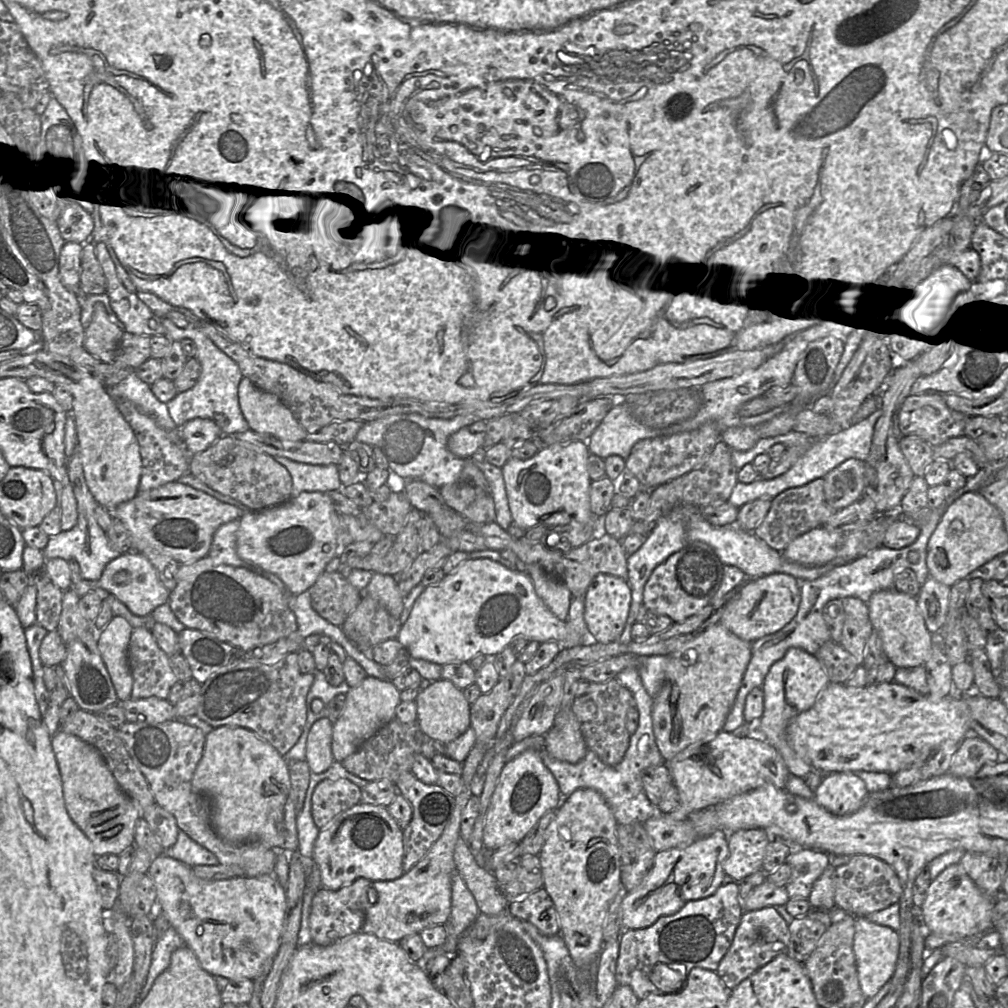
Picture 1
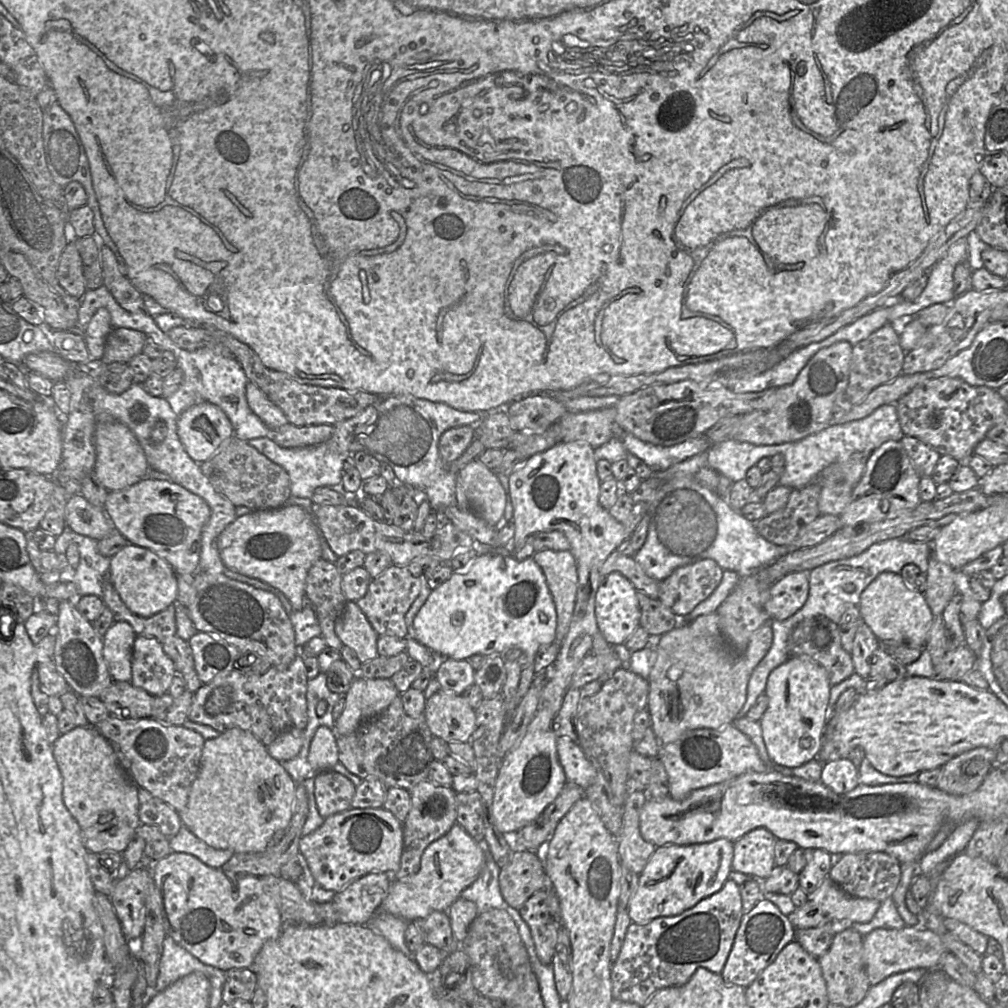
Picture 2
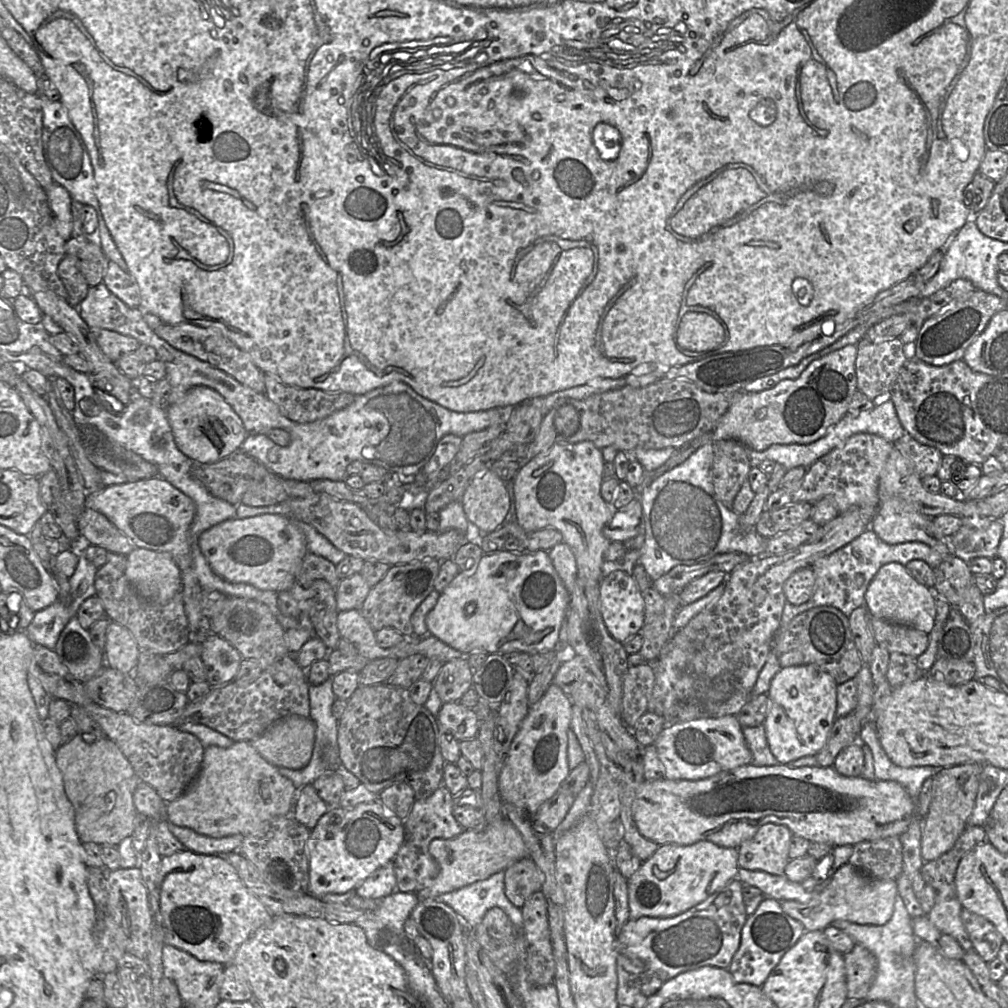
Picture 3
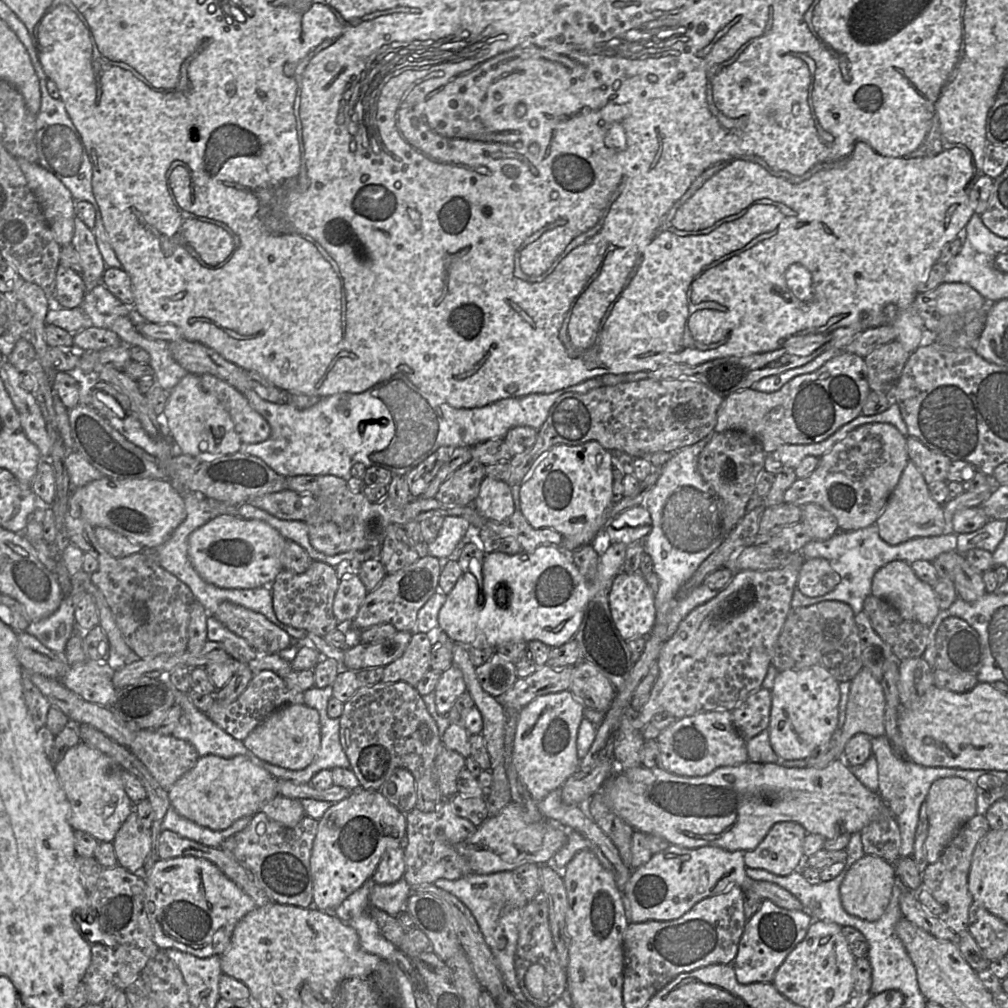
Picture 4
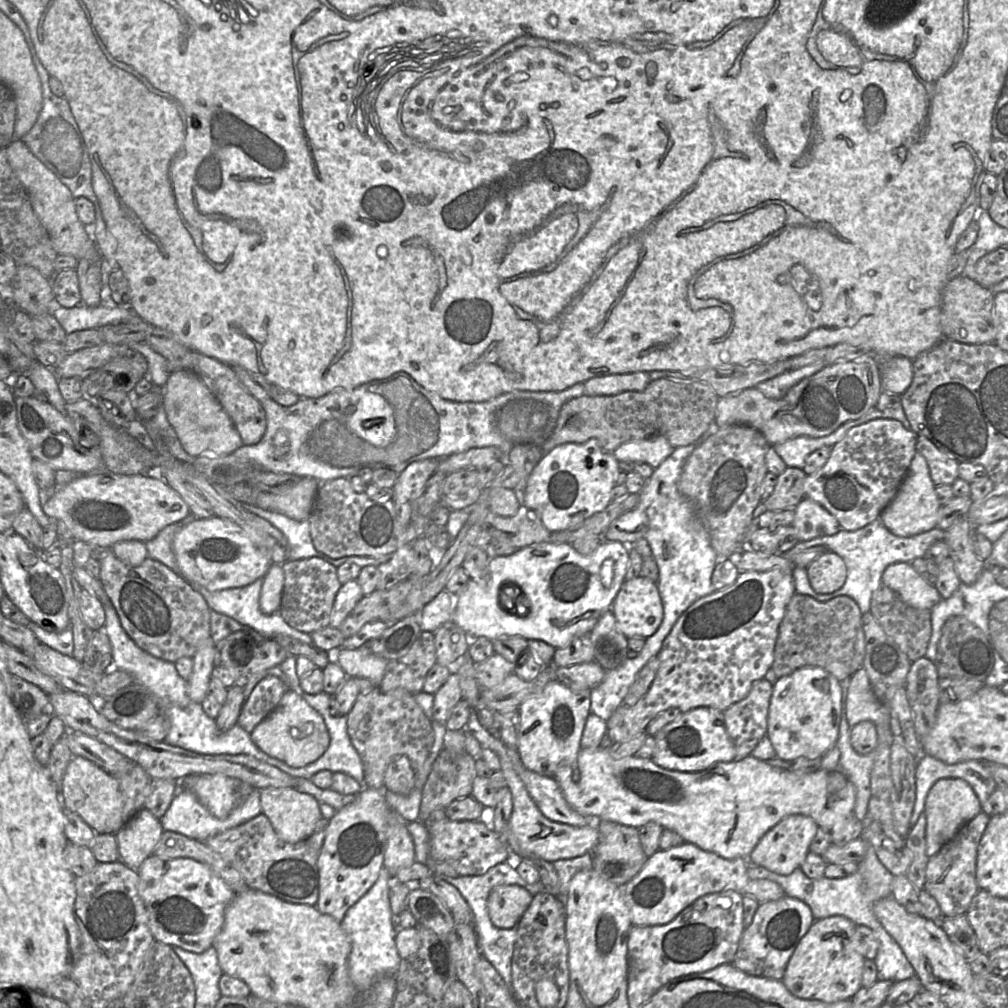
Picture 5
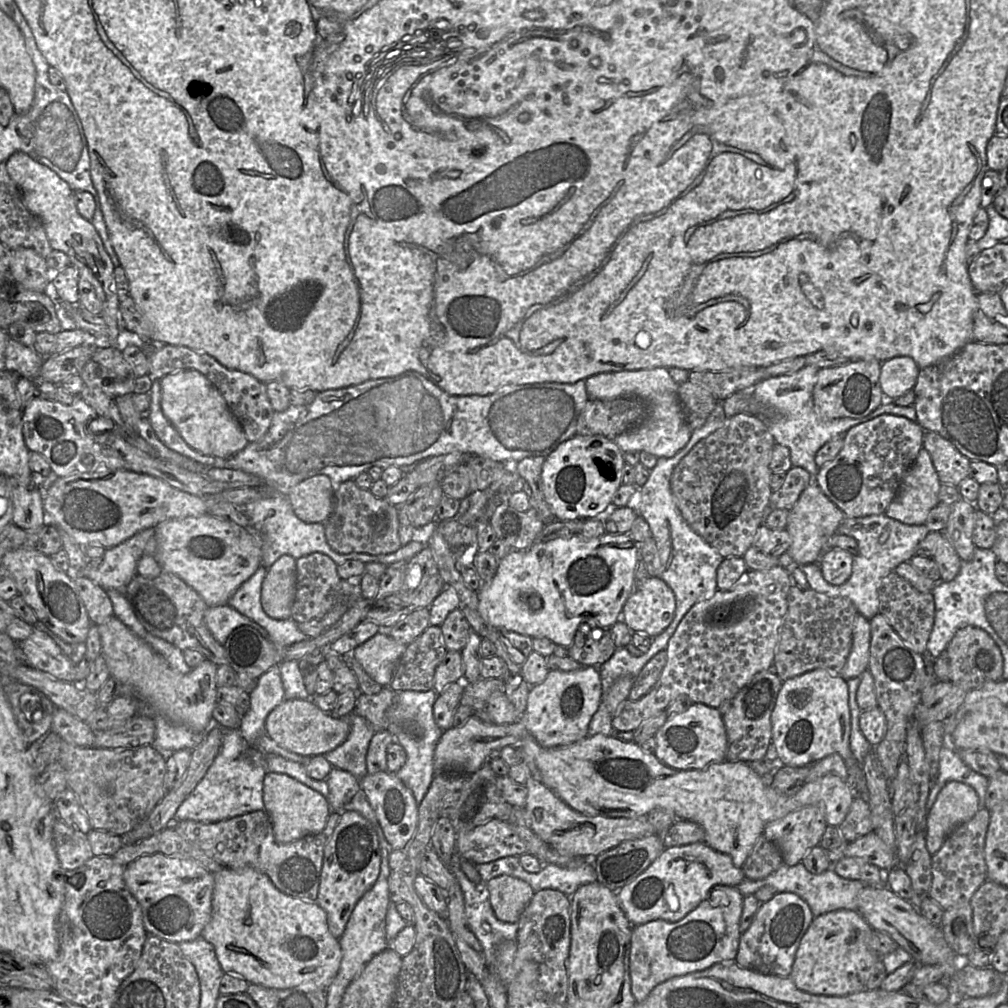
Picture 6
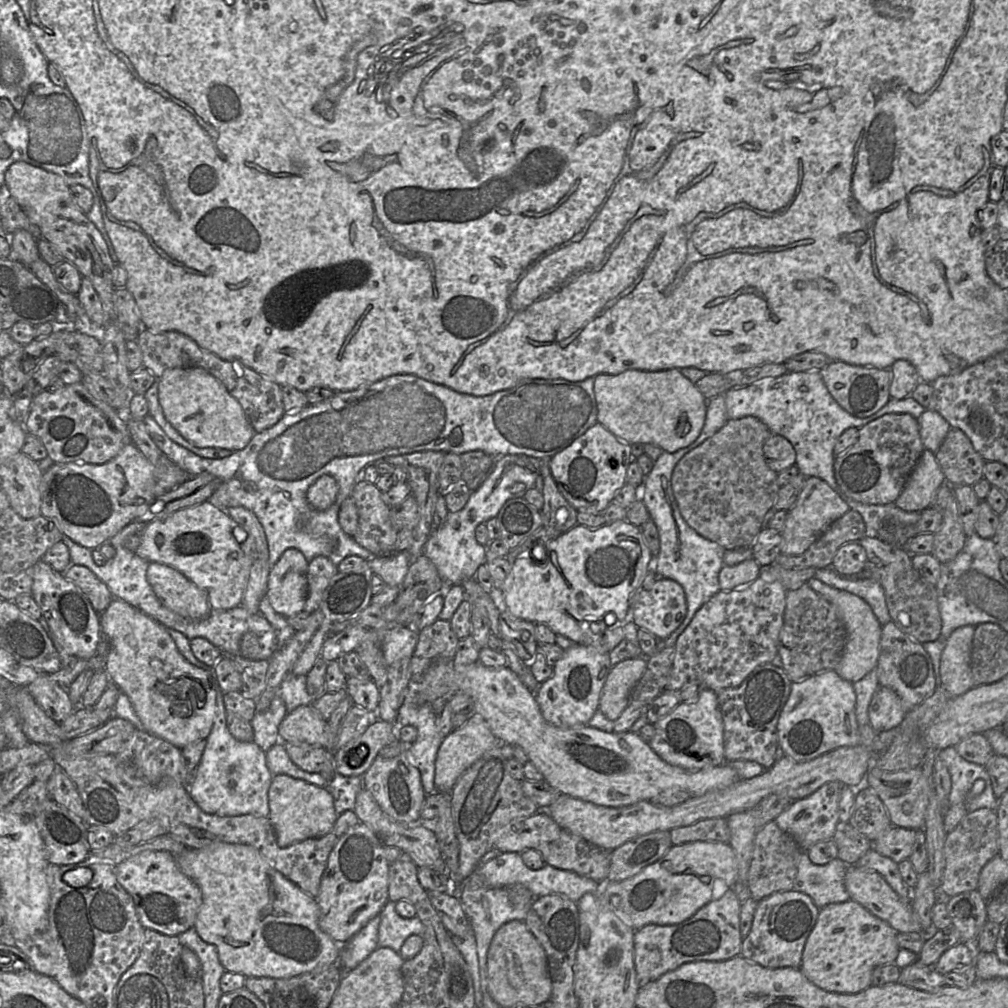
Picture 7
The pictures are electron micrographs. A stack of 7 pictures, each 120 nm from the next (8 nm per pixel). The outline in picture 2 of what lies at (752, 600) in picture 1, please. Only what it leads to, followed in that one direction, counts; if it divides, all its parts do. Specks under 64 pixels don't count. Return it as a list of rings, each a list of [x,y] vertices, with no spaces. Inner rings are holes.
[[[808,572],[788,573],[772,584],[765,610],[771,620],[785,620],[803,607],[808,594]]]

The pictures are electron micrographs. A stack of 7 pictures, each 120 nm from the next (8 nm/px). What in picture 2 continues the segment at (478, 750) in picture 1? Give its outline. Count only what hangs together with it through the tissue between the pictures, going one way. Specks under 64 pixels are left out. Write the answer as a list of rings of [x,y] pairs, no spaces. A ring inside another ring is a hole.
[[[458,823],[441,838],[427,846],[421,856],[419,871],[411,877],[392,879],[387,897],[379,911],[387,912],[408,922],[423,919],[433,911],[447,911],[460,897],[461,892],[472,884],[482,871],[484,852]]]

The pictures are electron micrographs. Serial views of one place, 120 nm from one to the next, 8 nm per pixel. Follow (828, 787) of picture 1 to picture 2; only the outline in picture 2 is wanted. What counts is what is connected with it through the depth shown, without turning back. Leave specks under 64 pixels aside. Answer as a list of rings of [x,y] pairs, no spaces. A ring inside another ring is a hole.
[[[836,759],[823,763],[820,782],[836,794],[846,794],[859,785],[859,776],[850,759]]]

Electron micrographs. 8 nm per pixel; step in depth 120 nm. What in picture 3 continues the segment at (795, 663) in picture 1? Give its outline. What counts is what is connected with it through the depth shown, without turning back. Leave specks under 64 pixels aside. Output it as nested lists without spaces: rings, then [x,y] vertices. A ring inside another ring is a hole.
[[[814,664],[781,668],[771,680],[769,706],[763,722],[770,750],[778,764],[815,756],[824,746],[836,720],[837,683]]]

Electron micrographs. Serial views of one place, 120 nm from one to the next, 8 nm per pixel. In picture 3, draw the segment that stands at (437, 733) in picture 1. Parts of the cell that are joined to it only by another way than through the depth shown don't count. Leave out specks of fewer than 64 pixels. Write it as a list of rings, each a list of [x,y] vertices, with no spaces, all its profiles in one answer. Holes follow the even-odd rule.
[[[459,702],[443,703],[436,720],[439,733],[442,729],[458,741],[473,739],[477,735],[478,719],[475,711]]]

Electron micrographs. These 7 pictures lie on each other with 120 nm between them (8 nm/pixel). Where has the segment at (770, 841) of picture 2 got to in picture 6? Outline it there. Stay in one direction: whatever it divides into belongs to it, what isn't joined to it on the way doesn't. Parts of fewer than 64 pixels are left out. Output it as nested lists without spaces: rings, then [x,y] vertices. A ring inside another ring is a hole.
[[[810,805],[769,822],[764,829],[763,835],[779,848],[784,864],[793,866],[800,863],[808,851],[820,845],[819,843],[827,827],[828,824],[822,808],[818,805]]]

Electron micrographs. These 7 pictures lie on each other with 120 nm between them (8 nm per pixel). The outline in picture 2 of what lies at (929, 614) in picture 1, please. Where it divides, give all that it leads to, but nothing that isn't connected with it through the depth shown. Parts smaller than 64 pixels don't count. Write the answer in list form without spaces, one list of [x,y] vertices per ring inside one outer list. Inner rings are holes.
[[[933,554],[926,572],[924,596],[934,617],[942,613],[955,593],[955,570]]]

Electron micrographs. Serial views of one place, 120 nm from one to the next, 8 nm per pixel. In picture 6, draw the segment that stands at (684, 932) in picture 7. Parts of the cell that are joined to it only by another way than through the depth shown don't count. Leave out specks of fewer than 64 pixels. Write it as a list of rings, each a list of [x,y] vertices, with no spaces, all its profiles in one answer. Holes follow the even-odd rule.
[[[716,885],[700,904],[676,922],[653,920],[632,928],[629,950],[631,992],[636,1003],[643,1001],[658,984],[692,972],[705,970],[722,961],[734,961],[738,952],[741,932],[740,918],[744,896],[737,887]]]

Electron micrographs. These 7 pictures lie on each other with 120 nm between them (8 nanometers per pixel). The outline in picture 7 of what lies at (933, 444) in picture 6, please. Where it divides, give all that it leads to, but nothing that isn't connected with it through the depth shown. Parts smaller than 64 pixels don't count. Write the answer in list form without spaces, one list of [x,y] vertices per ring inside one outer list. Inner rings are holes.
[[[951,428],[939,449],[934,453],[945,476],[953,488],[973,486],[983,478],[985,460],[974,449],[970,439],[958,428]]]

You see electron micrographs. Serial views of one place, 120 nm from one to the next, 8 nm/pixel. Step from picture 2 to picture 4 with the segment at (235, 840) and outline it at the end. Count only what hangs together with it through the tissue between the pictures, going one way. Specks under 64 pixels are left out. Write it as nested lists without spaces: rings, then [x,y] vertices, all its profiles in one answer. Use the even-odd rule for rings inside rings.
[[[213,754],[201,756],[194,767],[182,775],[168,790],[170,805],[178,814],[212,830],[224,830],[242,817],[254,816],[277,795],[279,795],[277,779],[245,755],[236,755],[231,758]]]

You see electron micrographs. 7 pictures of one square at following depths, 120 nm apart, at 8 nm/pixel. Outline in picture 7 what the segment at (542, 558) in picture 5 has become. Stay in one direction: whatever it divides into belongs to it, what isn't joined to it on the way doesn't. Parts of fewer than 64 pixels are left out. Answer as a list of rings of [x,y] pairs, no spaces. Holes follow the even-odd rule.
[[[626,519],[616,521],[611,524],[605,524],[599,528],[590,529],[581,525],[576,525],[569,531],[555,537],[544,545],[546,552],[546,558],[543,561],[534,561],[531,556],[531,549],[523,551],[512,563],[512,584],[510,589],[503,595],[503,603],[506,609],[515,617],[532,622],[534,624],[544,624],[548,626],[556,635],[562,635],[576,644],[589,645],[589,637],[592,634],[602,633],[608,626],[605,623],[605,617],[607,614],[614,614],[616,616],[616,622],[614,626],[623,627],[625,622],[630,619],[629,598],[635,593],[645,577],[652,573],[653,566],[653,554],[647,546],[641,528],[629,523]]]

